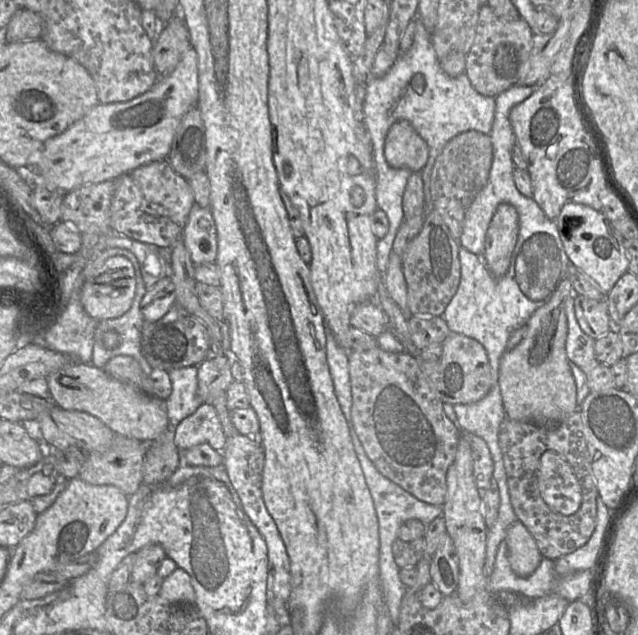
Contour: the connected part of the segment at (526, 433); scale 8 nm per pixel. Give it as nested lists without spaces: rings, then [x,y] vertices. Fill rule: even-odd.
[[[579,407],[557,428],[542,428],[506,417],[500,426],[498,441],[503,455],[511,505],[517,520],[523,523],[535,539],[542,556],[555,561],[585,545],[596,527],[596,501],[599,492]],[[546,451],[555,451],[568,461],[581,487],[581,506],[570,516],[552,511],[540,495],[537,470],[541,455]]]

